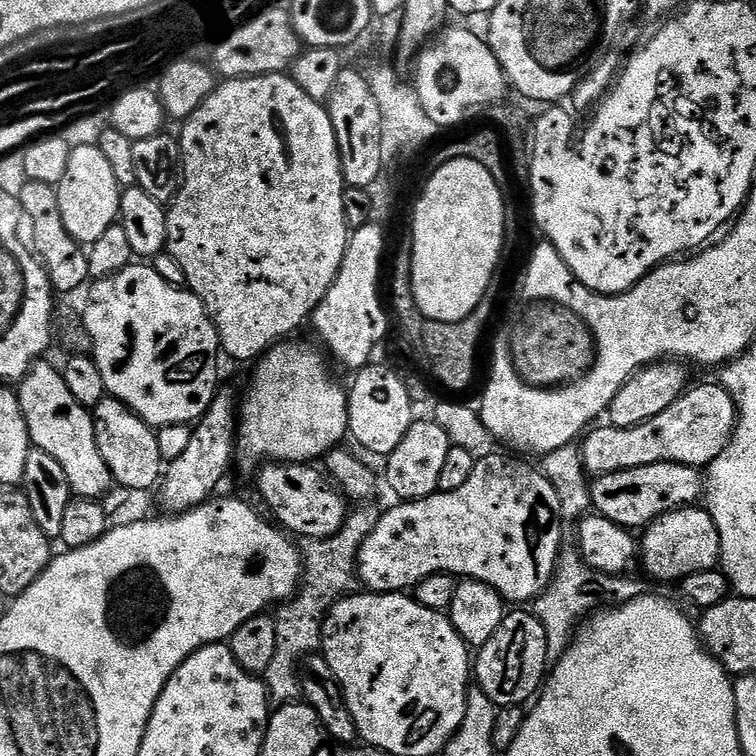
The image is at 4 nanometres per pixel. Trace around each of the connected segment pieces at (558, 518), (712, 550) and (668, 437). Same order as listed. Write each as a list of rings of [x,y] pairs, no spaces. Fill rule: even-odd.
[[[504,454],[508,456],[484,456],[481,455],[474,466],[474,474],[470,474],[470,479],[462,486],[458,486],[458,490],[450,490],[449,492],[437,492],[434,496],[427,496],[421,500],[409,500],[407,502],[396,502],[396,505],[387,512],[381,511],[380,520],[374,526],[374,530],[364,539],[360,547],[360,553],[356,559],[356,574],[359,583],[370,592],[402,592],[407,593],[409,590],[415,589],[426,578],[430,578],[434,574],[448,573],[450,576],[457,578],[467,578],[469,580],[477,580],[486,586],[490,586],[505,601],[512,600],[528,600],[535,601],[536,597],[548,589],[548,583],[552,580],[552,575],[556,573],[556,563],[560,557],[560,549],[565,543],[564,527],[566,521],[562,514],[562,506],[558,494],[554,490],[554,486],[548,481],[539,467],[531,468],[528,464],[523,464],[520,459],[512,454]]]
[[[703,507],[675,508],[643,529],[638,544],[638,560],[656,580],[682,582],[690,574],[716,568],[720,562],[718,526],[714,526],[714,518]]]
[[[713,382],[713,384],[700,384],[697,388],[689,387],[684,395],[679,396],[670,406],[666,406],[662,414],[646,422],[629,428],[593,427],[582,440],[584,471],[597,477],[655,464],[685,464],[691,468],[707,469],[708,465],[714,462],[714,458],[718,458],[718,454],[722,454],[726,446],[731,444],[732,436],[736,432],[737,419],[736,403],[723,384]]]

